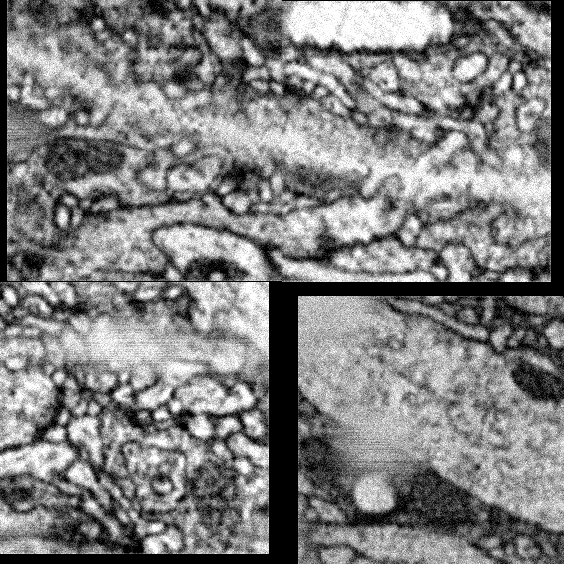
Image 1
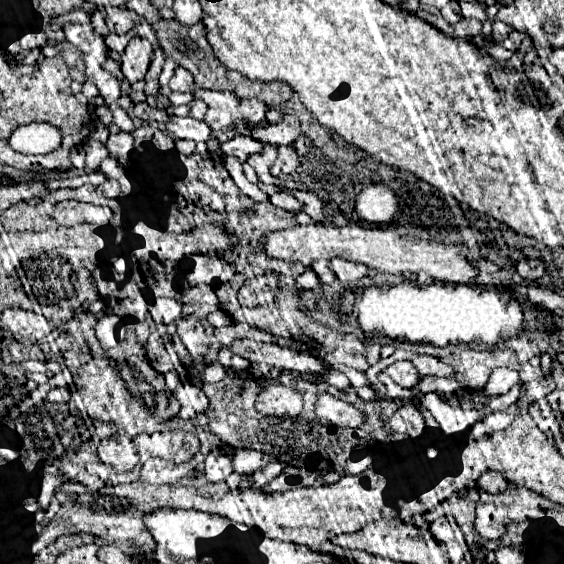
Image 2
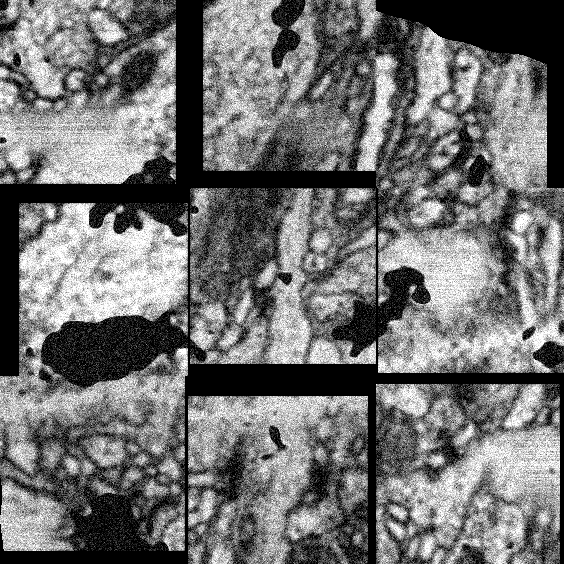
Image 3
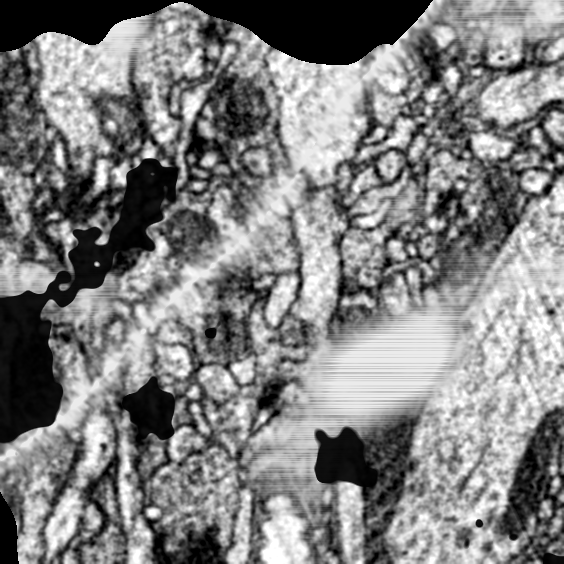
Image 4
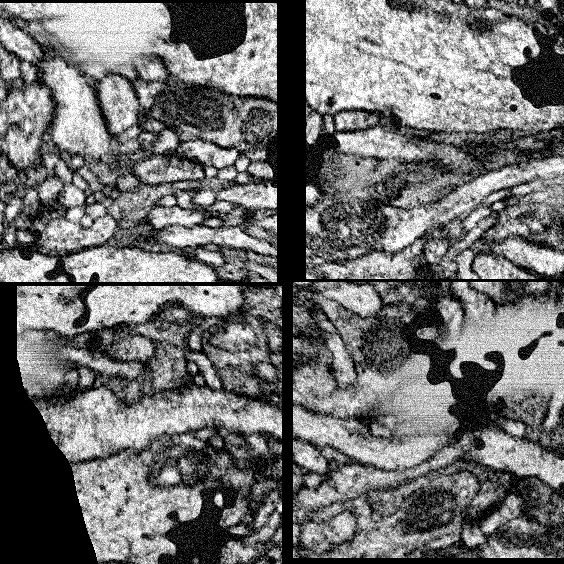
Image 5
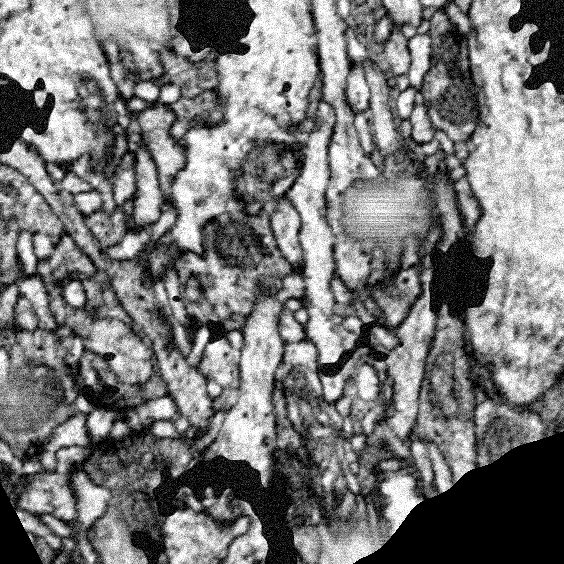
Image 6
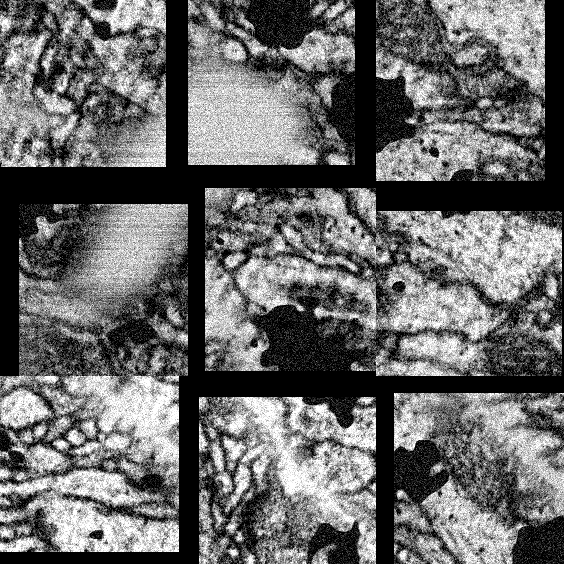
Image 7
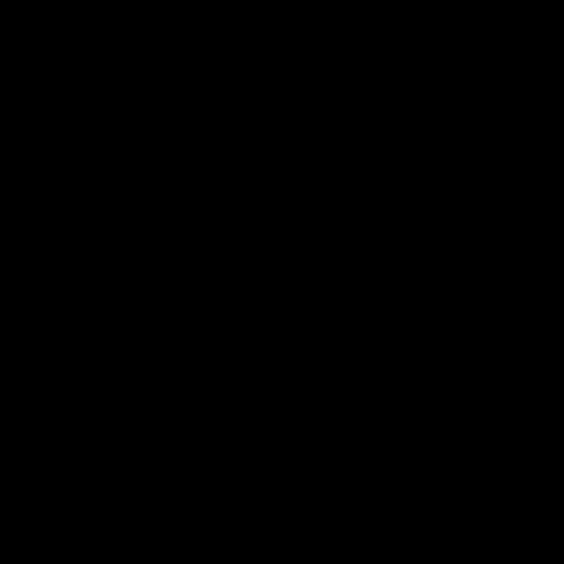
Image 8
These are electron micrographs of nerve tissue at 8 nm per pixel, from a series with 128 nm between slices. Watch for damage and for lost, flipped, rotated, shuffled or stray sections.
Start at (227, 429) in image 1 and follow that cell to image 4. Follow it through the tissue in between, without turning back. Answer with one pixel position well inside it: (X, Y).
(426, 248)

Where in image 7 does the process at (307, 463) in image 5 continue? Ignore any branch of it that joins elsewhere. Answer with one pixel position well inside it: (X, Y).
(411, 561)

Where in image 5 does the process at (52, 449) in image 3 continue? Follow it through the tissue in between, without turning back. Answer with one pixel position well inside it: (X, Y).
(147, 92)

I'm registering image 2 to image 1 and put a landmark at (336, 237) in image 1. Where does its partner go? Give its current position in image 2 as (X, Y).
(329, 518)

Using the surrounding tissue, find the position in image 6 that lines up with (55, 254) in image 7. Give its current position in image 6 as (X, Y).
(504, 243)

